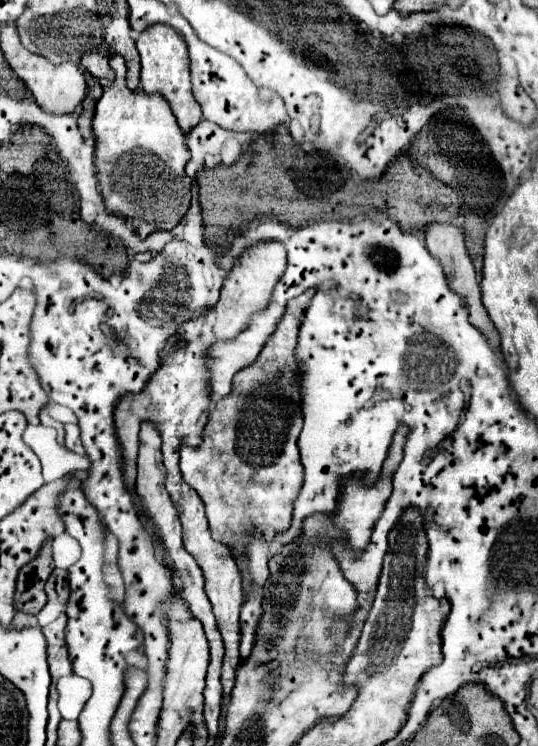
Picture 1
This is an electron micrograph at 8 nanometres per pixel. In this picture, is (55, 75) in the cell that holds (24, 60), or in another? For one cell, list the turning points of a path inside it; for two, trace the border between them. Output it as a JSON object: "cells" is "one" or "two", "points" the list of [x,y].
{"cells":"one","points":[[33,60]]}

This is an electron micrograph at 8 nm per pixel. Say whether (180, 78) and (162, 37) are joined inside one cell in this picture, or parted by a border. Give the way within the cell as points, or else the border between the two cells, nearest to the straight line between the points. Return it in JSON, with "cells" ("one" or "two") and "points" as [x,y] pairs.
{"cells":"one","points":[[166,49]]}

